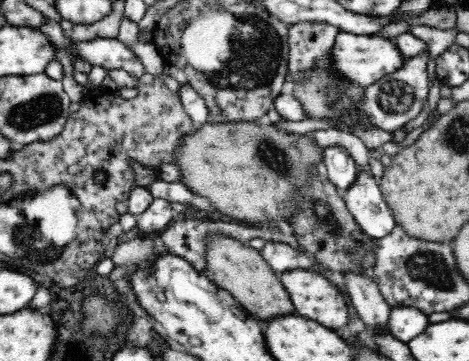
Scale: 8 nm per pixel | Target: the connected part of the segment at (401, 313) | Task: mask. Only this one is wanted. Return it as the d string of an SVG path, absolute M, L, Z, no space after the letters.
M395 307L390 311L388 331L402 343L409 343L430 324L428 316L411 307Z

